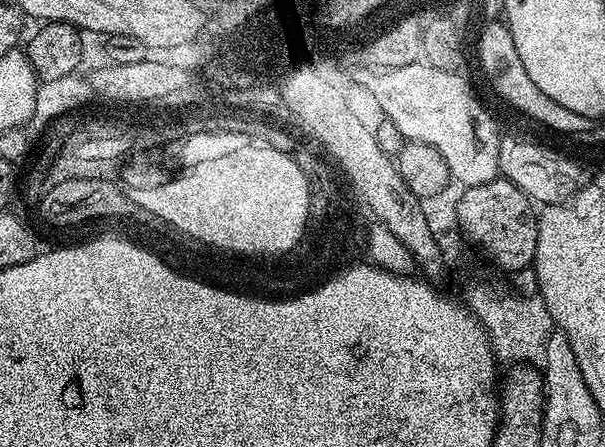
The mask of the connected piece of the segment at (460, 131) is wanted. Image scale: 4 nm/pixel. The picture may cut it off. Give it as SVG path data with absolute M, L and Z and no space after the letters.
M422 61L402 64L395 69L384 69L377 73L379 75L371 82L371 94L375 97L376 104L387 113L384 114L386 121L395 122L404 139L429 144L437 148L441 156L445 156L445 164L449 164L449 172L456 183L463 182L464 187L485 184L499 174L497 152L501 131L495 127L490 112L471 91L470 84L454 72L454 69L439 64L424 64Z

